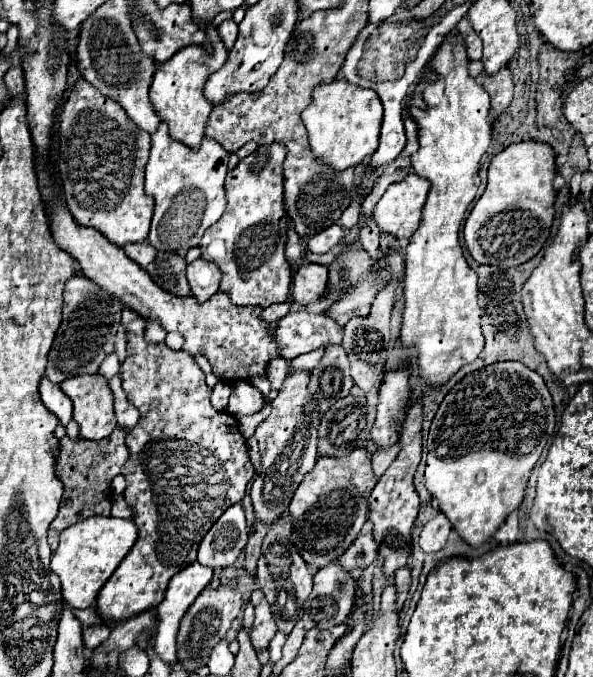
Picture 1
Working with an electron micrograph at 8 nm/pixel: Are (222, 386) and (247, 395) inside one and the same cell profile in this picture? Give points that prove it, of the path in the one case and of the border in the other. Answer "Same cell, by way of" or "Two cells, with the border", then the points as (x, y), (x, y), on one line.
Two cells, with the border (227, 411), (227, 405), (229, 404), (229, 397), (232, 389), (231, 383)

